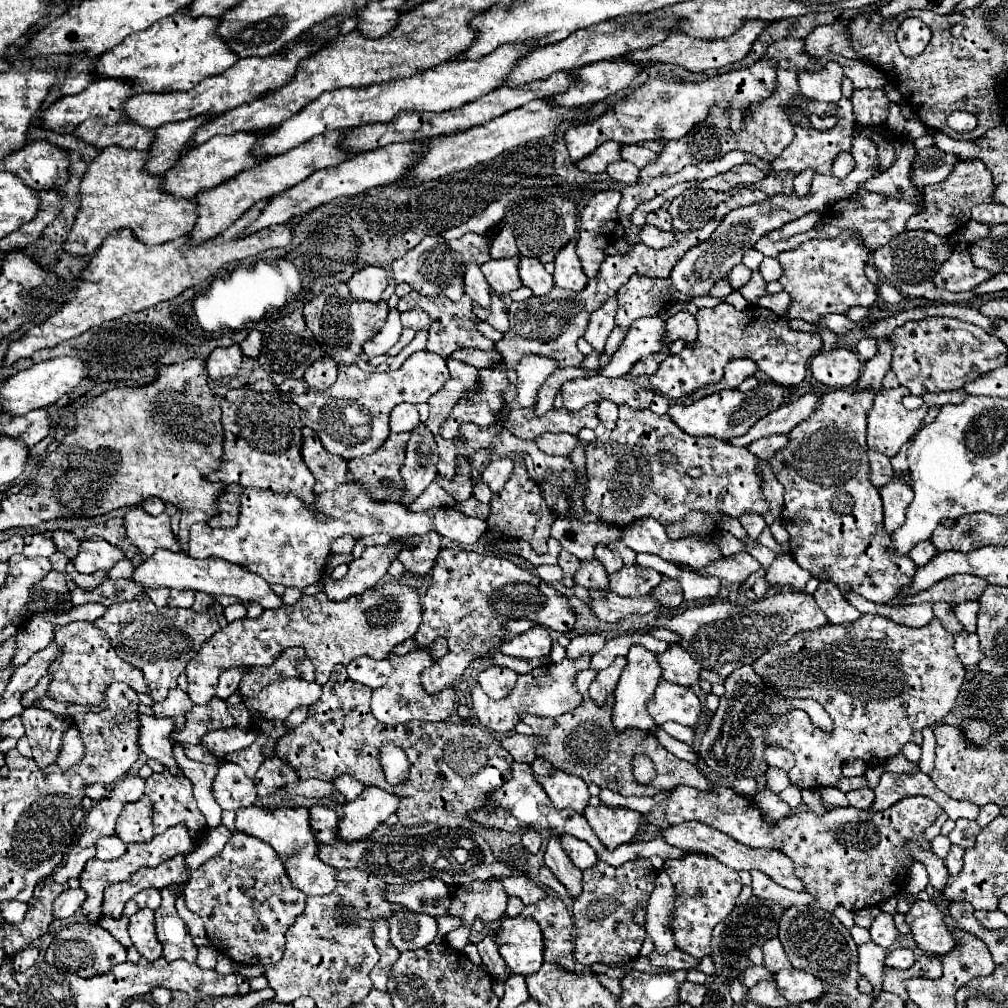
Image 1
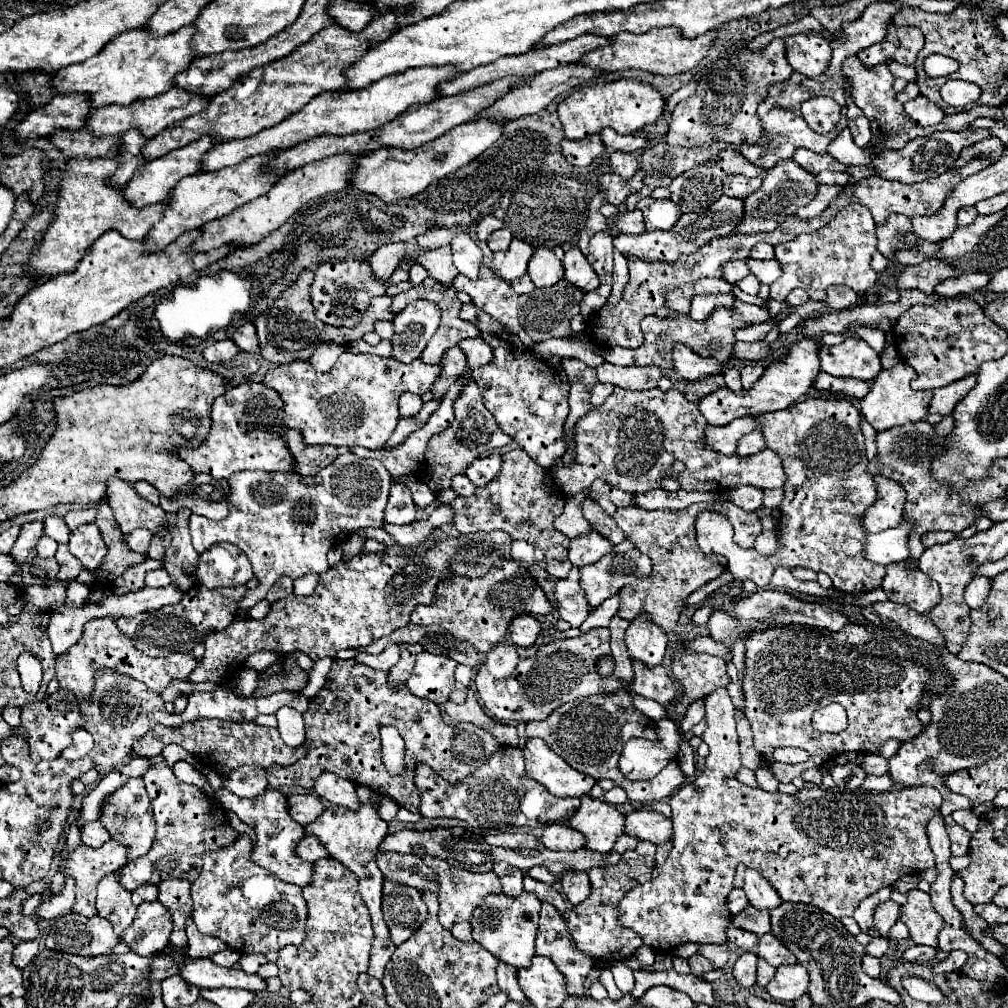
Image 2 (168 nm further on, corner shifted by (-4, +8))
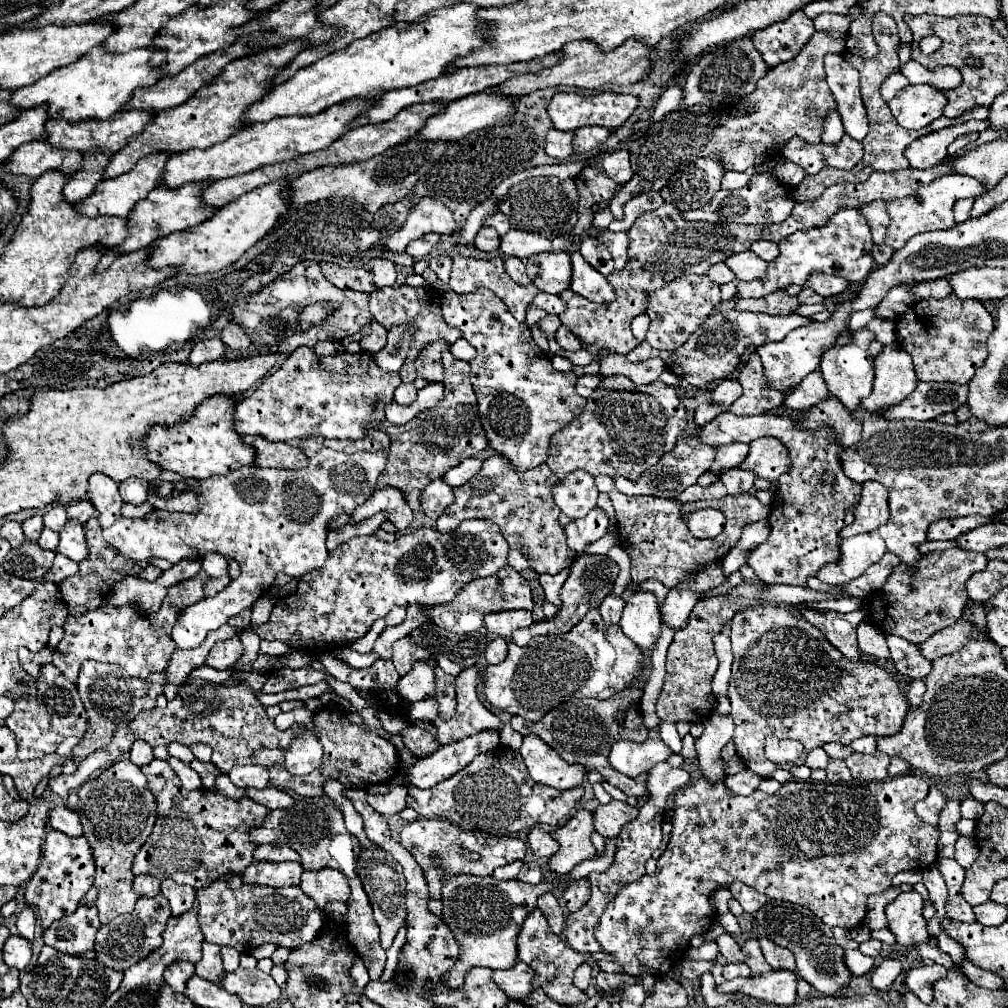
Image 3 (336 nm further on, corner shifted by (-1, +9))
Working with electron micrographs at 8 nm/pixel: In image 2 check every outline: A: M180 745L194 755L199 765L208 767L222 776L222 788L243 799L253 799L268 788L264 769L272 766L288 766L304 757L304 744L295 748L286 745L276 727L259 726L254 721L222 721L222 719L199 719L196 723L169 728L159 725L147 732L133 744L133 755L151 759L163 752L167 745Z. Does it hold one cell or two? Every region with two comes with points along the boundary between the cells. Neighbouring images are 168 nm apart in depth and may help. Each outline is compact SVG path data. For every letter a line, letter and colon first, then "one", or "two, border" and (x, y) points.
A: two, border (263, 770), (259, 766), (243, 764), (222, 776)

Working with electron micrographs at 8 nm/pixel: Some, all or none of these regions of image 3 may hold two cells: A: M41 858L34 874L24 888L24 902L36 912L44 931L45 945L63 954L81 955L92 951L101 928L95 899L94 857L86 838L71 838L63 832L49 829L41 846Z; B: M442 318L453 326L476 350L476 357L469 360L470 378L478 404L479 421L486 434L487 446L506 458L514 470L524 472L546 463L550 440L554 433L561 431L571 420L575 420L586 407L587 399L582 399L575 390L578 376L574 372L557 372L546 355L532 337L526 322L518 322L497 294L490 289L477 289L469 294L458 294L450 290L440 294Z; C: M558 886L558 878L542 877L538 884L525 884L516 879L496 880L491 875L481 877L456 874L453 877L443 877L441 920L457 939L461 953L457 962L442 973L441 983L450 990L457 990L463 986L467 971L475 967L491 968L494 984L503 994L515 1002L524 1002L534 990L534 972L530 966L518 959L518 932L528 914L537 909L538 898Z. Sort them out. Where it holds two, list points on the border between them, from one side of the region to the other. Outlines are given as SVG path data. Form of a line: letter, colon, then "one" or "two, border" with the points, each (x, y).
A: two, border (92, 886), (78, 902), (74, 911), (55, 920), (44, 931)
B: one
C: two, border (517, 958), (506, 969), (493, 969)

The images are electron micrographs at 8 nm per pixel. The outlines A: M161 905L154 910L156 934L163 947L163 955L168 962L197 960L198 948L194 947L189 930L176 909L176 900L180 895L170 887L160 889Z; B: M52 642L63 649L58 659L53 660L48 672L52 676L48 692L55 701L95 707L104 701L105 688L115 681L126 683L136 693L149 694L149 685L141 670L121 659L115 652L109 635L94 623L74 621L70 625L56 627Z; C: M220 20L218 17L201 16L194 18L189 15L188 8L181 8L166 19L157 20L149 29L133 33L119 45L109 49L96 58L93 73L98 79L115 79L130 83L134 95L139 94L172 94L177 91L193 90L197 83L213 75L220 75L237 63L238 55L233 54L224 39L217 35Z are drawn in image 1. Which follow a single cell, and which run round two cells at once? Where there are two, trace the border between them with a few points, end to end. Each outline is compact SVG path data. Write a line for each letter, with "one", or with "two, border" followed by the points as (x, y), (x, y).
A: one
B: one
C: one

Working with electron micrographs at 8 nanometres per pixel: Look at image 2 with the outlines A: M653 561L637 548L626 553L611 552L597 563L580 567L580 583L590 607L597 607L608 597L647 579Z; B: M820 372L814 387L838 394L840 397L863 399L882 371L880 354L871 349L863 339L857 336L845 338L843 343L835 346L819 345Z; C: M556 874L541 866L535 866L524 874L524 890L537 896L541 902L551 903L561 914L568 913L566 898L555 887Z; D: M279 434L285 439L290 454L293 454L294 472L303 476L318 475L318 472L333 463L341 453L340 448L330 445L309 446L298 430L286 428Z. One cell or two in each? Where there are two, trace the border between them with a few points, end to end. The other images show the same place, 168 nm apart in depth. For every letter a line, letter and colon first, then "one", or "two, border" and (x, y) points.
A: one
B: two, border (820, 370), (822, 369), (829, 374), (841, 377), (873, 380)
C: two, border (526, 874), (539, 880), (552, 885)
D: one

